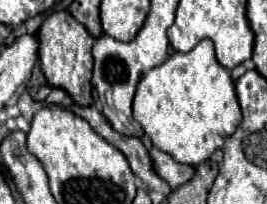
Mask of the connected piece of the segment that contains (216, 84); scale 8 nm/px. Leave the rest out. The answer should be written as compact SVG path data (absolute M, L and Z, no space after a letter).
M201 40L191 52L175 52L161 66L151 68L137 86L133 116L143 126L145 134L153 140L153 146L171 154L181 164L197 166L208 160L215 150L221 149L225 138L231 136L241 124L241 108L231 74L215 60L215 48L211 40Z

